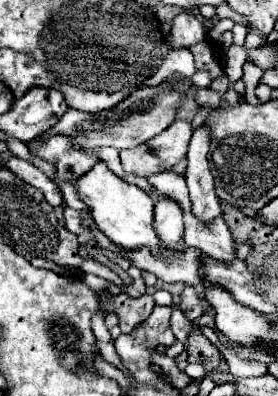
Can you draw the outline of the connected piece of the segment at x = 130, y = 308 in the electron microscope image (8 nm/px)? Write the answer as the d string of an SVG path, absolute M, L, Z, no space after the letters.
M128 294L110 296L108 312L116 312L118 326L124 334L132 332L134 328L151 314L155 302L151 295L145 294L140 298L132 298Z

